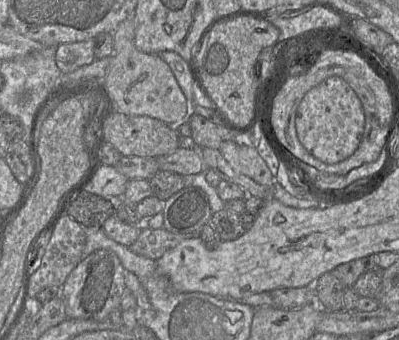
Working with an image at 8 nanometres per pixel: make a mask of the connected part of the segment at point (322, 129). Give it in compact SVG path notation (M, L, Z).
M332 76L310 89L298 105L295 118L300 143L315 158L336 164L358 149L365 130L362 103L351 86L341 77Z

